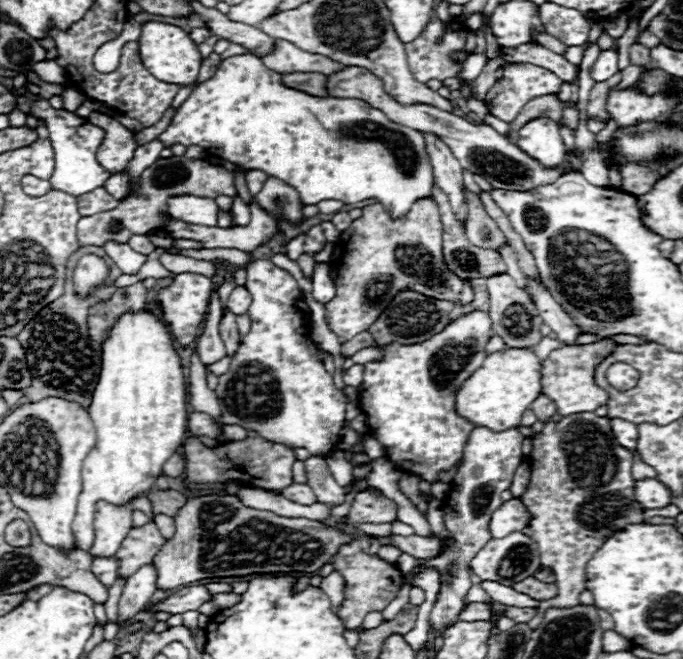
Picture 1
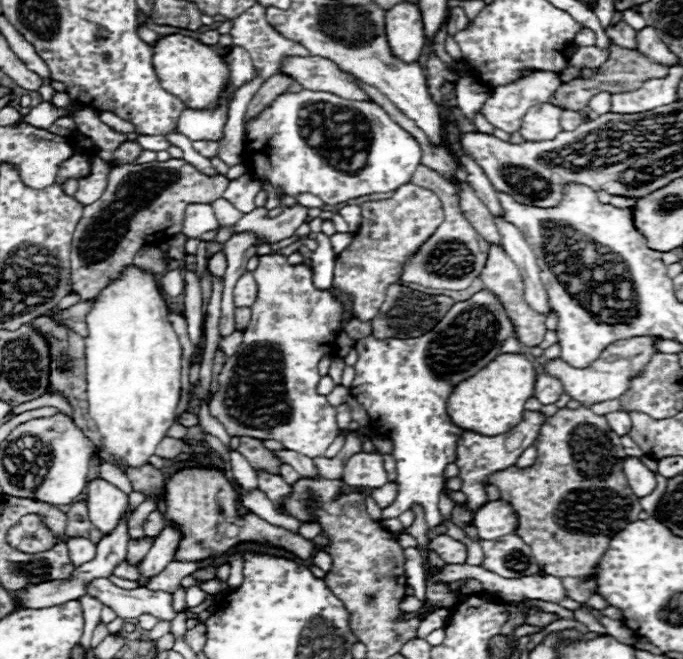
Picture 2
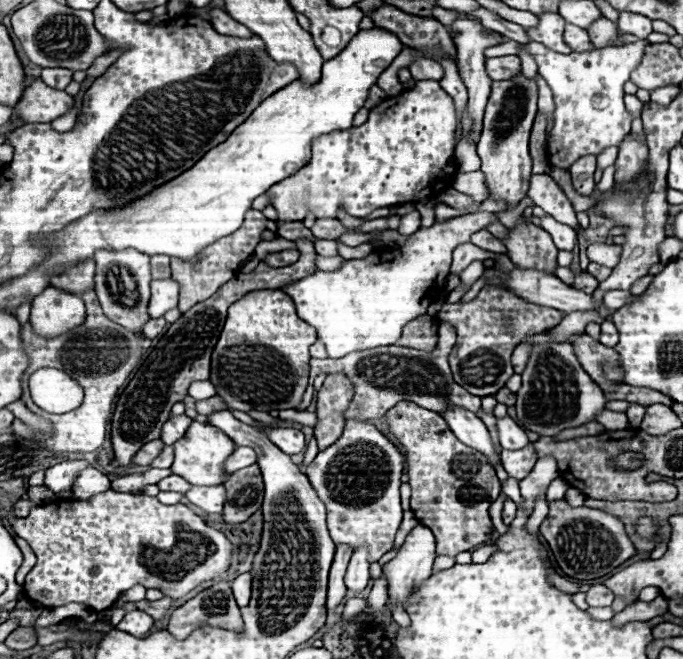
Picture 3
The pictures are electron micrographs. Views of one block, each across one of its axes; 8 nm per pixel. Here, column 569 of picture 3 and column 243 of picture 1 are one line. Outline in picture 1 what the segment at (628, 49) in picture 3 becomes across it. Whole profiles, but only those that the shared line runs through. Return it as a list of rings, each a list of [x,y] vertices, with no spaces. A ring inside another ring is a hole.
[[[252,54],[226,58],[210,80],[198,84],[178,108],[160,140],[166,148],[176,142],[184,146],[196,144],[208,154],[216,154],[246,170],[262,170],[268,178],[278,178],[292,186],[304,204],[318,204],[320,200],[354,204],[358,200],[376,198],[396,218],[408,212],[418,198],[432,196],[434,176],[420,132],[390,122],[364,100],[318,98],[292,90],[280,82],[280,74],[268,70],[262,60]]]

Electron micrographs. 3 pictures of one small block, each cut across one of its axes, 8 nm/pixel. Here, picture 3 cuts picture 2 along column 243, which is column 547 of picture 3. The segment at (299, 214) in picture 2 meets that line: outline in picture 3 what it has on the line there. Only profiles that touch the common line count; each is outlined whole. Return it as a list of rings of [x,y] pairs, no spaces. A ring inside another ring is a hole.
[[[552,216],[542,218],[542,228],[552,236],[558,250],[572,250],[576,246],[576,230],[556,222]]]

